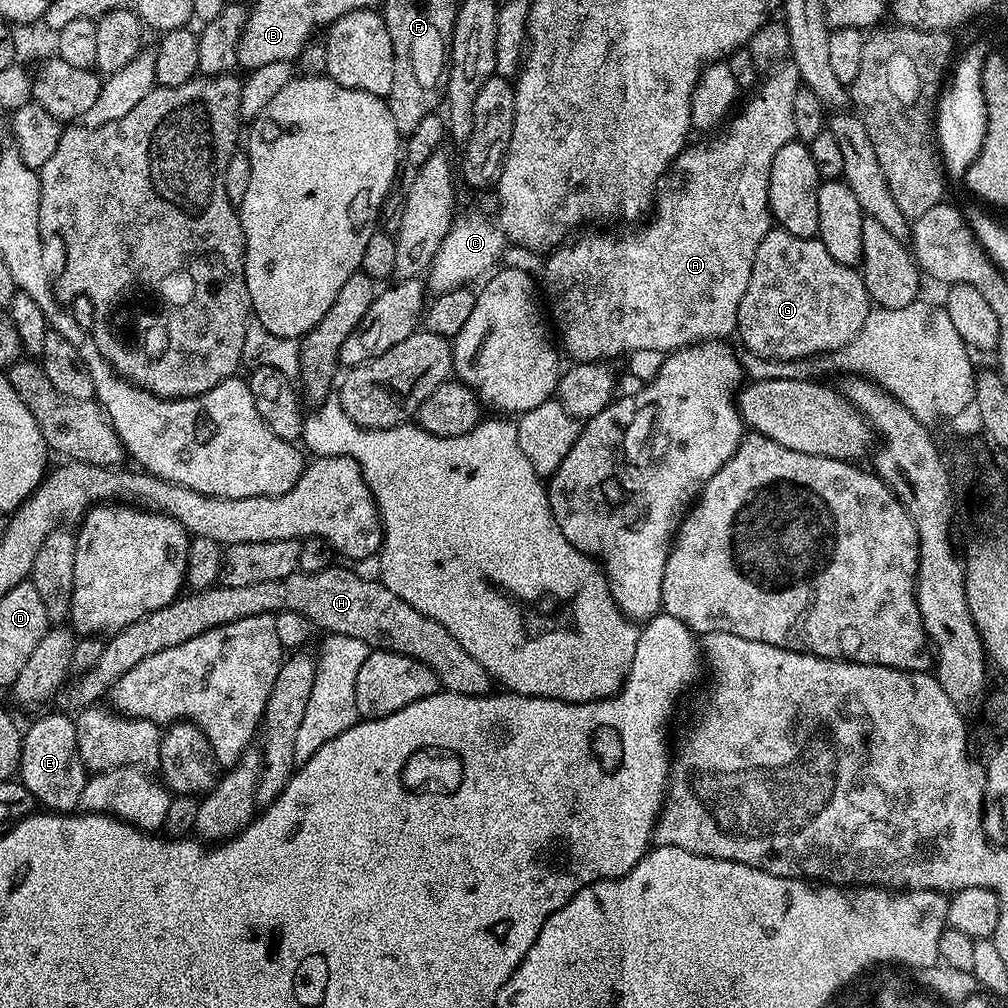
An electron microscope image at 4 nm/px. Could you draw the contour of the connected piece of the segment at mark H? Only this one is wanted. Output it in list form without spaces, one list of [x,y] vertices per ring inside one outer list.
[[[329,566],[320,572],[297,570],[281,580],[254,582],[254,586],[226,586],[217,583],[210,588],[189,591],[189,596],[181,595],[162,606],[162,610],[154,610],[138,618],[138,622],[130,622],[130,626],[111,633],[95,666],[79,673],[75,677],[76,681],[73,679],[63,689],[63,707],[72,714],[79,713],[81,708],[93,707],[99,701],[96,699],[99,696],[101,699],[114,682],[126,674],[126,670],[138,666],[138,662],[142,662],[142,658],[150,658],[150,654],[162,654],[162,650],[170,650],[170,646],[182,646],[182,642],[190,642],[190,638],[198,638],[198,634],[206,630],[214,630],[254,614],[278,612],[302,614],[302,618],[312,623],[313,629],[320,631],[321,628],[321,633],[358,638],[366,642],[369,649],[414,658],[434,673],[439,687],[445,692],[467,696],[489,695],[488,671],[474,662],[474,658],[470,658],[462,646],[458,646],[458,642],[444,626],[438,626],[438,622],[414,610],[414,606],[402,602],[402,598],[398,598],[398,594],[393,594],[391,590],[386,590],[379,579],[367,580],[348,568],[336,567]]]

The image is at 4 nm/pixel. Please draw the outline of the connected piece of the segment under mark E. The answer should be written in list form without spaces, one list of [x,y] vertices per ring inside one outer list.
[[[60,712],[40,716],[29,728],[23,729],[18,780],[37,805],[56,814],[72,814],[80,807],[82,786],[86,786],[90,773],[78,750],[76,721]]]

